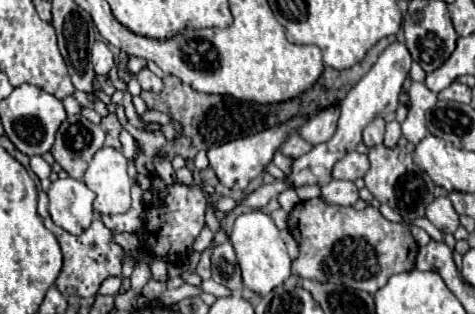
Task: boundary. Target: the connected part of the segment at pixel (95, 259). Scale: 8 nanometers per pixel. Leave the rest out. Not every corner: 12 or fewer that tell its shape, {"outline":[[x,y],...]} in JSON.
{"outline":[[48,196],[38,214],[56,236],[64,296],[96,296],[102,280],[122,274],[124,248],[100,218],[80,236],[58,228]]}

